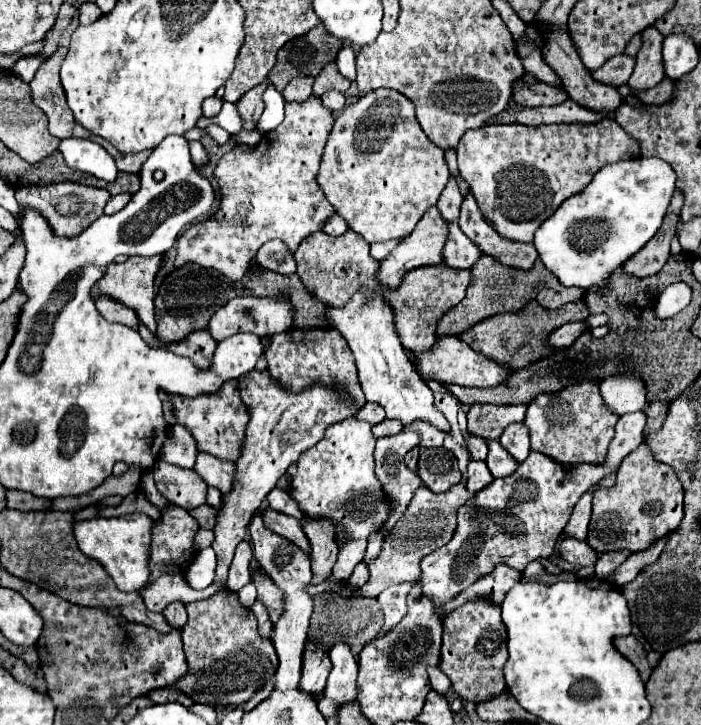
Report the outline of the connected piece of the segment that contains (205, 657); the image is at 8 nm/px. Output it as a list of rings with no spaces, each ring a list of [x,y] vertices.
[[[219,591],[209,599],[187,603],[189,621],[183,627],[183,649],[189,663],[189,673],[181,677],[175,687],[187,693],[195,703],[207,703],[213,707],[237,707],[253,697],[253,693],[273,679],[273,671],[277,669],[277,653],[269,639],[261,639],[257,635],[257,619],[251,609],[241,607],[237,603],[237,595],[233,591]]]

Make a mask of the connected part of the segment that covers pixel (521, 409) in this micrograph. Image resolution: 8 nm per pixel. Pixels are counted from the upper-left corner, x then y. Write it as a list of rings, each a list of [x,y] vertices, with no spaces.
[[[475,403],[467,411],[469,433],[499,439],[501,431],[515,421],[523,421],[527,405],[493,405],[493,403]]]

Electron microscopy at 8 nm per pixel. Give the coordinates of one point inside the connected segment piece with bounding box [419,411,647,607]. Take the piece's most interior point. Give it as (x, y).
(517, 519)

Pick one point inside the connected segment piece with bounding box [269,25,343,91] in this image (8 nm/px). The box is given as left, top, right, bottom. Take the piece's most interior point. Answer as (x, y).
(307, 55)

